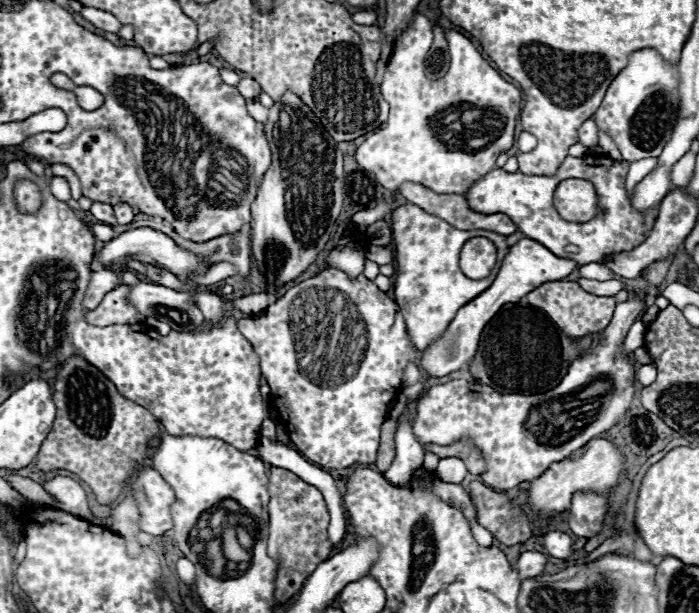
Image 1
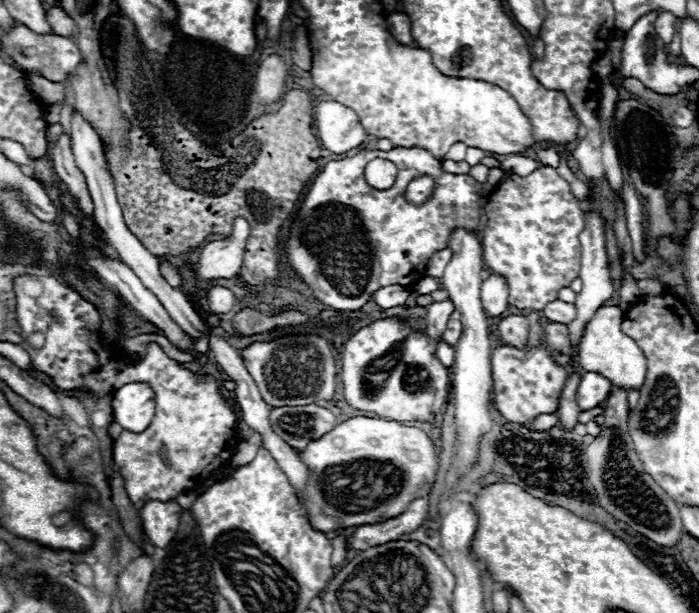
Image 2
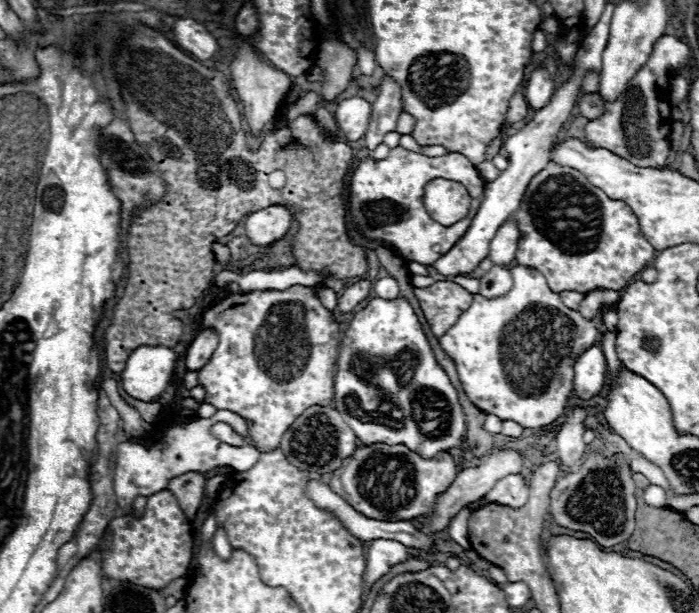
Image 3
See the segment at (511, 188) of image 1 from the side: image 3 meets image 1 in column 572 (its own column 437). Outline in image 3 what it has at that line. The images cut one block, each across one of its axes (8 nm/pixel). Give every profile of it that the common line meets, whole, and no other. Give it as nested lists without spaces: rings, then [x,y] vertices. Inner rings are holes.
[[[402,146],[390,150],[384,160],[364,158],[352,174],[350,180],[350,216],[356,228],[366,228],[368,242],[386,242],[398,250],[398,256],[404,260],[418,262],[422,266],[432,266],[442,258],[470,228],[472,219],[465,217],[452,226],[442,226],[434,222],[424,208],[424,186],[434,178],[456,180],[464,184],[474,200],[474,214],[484,198],[484,180],[478,174],[476,166],[468,162],[466,156],[452,152],[446,156],[446,174],[436,174],[440,168],[440,158],[428,158],[416,152],[410,152]]]

